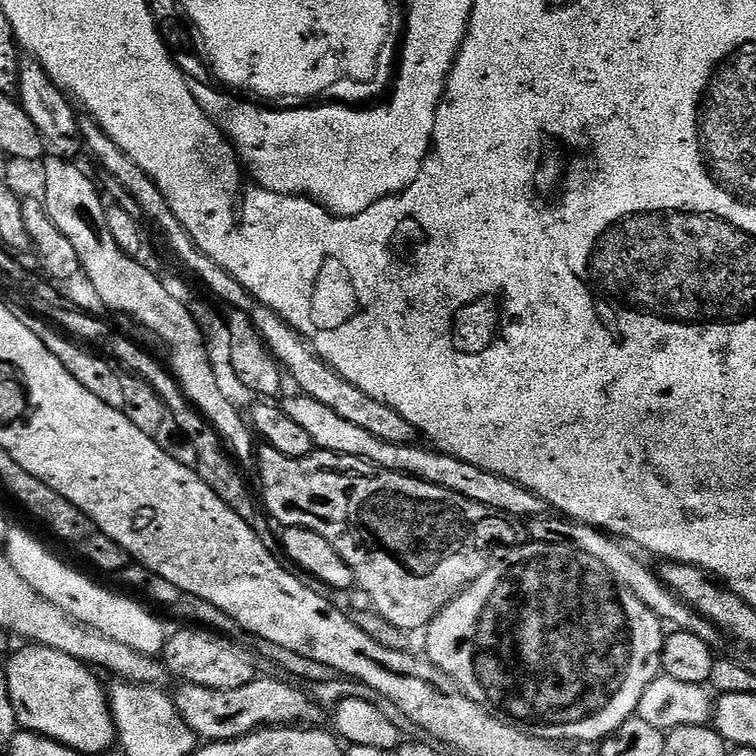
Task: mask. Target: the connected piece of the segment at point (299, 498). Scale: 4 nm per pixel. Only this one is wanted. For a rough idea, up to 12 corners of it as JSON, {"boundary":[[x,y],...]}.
{"boundary":[[261,443],[267,515],[326,538],[386,622],[428,623],[523,519]]}

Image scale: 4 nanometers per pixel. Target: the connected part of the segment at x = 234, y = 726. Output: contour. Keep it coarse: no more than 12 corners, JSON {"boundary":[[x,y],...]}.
{"boundary":[[257,678],[238,690],[181,683],[178,714],[201,741],[316,722],[300,688]]}

